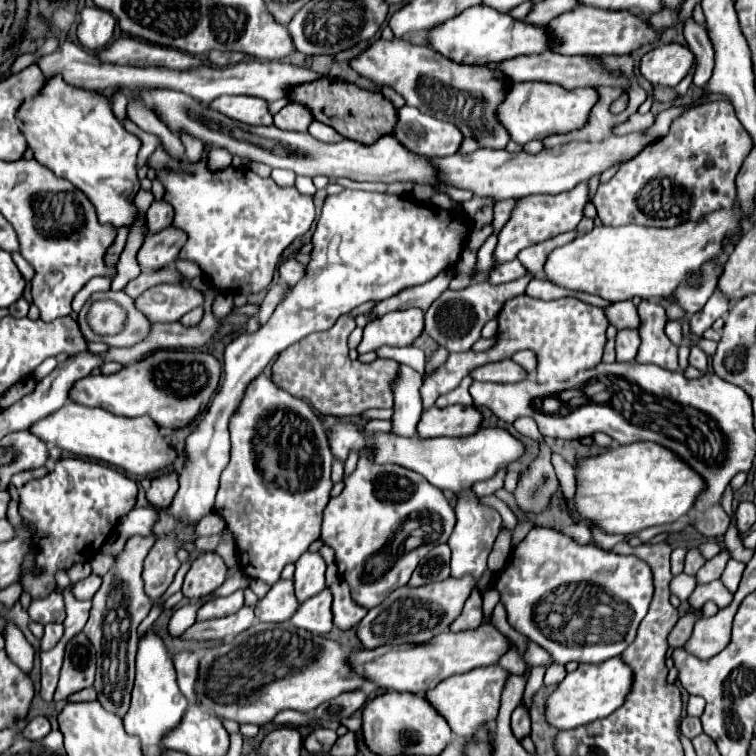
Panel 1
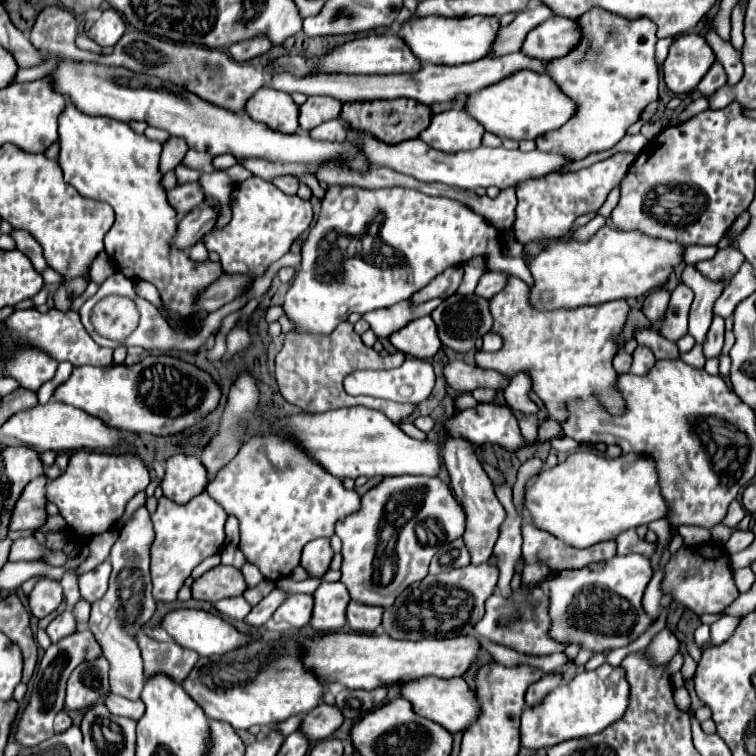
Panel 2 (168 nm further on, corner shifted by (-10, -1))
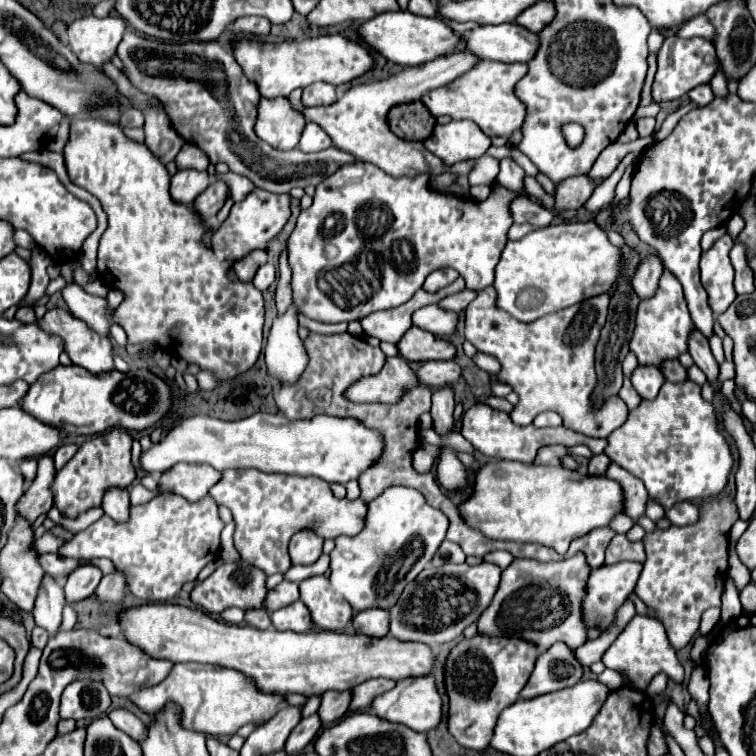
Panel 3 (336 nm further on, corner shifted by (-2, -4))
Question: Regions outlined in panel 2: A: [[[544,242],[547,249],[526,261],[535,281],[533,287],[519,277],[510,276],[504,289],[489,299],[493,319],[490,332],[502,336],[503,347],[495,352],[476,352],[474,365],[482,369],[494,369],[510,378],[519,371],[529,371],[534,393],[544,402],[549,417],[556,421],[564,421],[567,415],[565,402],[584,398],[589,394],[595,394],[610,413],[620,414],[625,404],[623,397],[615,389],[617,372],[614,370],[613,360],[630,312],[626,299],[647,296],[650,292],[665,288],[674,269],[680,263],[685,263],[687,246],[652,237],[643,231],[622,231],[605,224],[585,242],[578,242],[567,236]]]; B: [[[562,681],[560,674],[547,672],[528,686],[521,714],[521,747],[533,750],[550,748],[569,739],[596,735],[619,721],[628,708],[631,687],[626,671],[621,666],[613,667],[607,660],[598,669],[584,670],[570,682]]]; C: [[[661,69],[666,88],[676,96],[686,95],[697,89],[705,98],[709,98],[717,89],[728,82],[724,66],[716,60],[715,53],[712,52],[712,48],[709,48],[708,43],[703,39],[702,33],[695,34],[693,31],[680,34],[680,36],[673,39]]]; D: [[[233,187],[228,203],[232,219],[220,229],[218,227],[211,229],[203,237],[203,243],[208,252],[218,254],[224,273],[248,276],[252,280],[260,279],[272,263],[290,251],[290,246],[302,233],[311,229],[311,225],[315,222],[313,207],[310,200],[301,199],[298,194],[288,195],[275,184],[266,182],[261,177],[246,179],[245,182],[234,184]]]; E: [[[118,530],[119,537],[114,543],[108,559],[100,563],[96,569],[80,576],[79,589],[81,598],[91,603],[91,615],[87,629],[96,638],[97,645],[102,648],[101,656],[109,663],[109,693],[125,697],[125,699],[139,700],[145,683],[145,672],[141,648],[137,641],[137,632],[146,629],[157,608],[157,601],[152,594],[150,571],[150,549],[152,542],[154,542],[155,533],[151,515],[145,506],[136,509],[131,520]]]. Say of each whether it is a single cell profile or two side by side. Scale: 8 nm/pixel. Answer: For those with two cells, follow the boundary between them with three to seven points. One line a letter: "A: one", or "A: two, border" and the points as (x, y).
A: two, border (530, 287), (529, 300), (540, 310), (596, 305), (618, 298), (625, 300)
B: two, border (562, 683), (538, 705), (525, 706)
C: two, border (716, 61), (700, 79), (696, 86), (697, 88)
D: one
E: two, border (107, 560), (111, 565), (107, 587), (104, 590), (104, 594), (91, 604)

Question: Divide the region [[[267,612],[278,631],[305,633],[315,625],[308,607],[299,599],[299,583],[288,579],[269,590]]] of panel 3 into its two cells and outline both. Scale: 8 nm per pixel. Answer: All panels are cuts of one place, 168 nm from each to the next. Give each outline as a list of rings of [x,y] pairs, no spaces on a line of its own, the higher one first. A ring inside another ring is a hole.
[[[282,580],[275,588],[269,590],[267,595],[267,612],[275,612],[279,608],[297,602],[299,599],[299,583]]]
[[[298,599],[297,602],[269,613],[273,629],[305,633],[315,625],[308,607]]]

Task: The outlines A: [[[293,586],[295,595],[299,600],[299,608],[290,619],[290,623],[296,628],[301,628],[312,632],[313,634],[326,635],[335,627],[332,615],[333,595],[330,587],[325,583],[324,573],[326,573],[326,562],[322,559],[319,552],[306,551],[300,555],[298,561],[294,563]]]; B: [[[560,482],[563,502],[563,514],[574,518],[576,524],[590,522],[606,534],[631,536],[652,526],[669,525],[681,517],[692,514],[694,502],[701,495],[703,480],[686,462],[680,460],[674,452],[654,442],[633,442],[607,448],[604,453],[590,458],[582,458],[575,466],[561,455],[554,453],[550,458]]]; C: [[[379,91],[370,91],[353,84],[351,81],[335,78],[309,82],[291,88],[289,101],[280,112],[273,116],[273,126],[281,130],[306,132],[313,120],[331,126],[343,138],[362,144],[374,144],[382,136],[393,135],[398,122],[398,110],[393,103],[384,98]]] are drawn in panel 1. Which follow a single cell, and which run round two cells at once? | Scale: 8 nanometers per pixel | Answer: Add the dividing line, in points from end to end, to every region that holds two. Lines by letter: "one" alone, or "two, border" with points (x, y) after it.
A: two, border (326, 587), (316, 595), (310, 596), (299, 603)
B: two, border (575, 466), (575, 492), (573, 500), (571, 503), (563, 500)
C: two, border (290, 102), (297, 101), (305, 105), (314, 119)

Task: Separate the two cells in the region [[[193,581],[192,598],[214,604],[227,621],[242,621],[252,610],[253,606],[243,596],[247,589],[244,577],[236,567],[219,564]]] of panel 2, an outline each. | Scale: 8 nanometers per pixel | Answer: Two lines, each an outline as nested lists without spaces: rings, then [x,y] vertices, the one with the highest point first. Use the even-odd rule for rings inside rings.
[[[224,564],[212,567],[193,581],[192,598],[212,604],[216,604],[220,599],[243,595],[247,589],[241,570]]]
[[[236,595],[220,599],[214,604],[214,607],[218,610],[220,616],[227,621],[242,621],[250,613],[253,606],[244,599],[243,595]]]

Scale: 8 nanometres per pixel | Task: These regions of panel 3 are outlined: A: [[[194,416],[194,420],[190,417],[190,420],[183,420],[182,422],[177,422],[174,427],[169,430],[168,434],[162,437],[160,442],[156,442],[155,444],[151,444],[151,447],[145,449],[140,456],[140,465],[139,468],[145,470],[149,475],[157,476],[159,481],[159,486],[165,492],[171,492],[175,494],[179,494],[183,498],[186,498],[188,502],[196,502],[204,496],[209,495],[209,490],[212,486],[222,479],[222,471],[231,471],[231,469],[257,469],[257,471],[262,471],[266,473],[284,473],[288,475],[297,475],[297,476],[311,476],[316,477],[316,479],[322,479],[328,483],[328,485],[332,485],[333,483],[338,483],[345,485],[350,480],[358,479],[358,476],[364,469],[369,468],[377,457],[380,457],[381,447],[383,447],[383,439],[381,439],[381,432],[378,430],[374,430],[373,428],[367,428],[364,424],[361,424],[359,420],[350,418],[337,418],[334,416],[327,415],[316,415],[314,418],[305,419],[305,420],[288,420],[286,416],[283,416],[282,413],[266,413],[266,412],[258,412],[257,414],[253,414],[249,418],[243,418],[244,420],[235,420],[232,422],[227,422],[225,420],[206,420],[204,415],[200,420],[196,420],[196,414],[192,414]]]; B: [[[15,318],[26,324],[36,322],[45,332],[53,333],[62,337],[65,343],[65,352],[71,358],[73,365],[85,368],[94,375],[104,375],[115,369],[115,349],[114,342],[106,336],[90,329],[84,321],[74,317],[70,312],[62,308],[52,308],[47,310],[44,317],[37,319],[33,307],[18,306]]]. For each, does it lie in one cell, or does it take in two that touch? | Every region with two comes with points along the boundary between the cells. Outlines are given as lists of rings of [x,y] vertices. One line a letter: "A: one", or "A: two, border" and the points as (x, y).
A: two, border (221, 473), (205, 463), (181, 462), (176, 463), (169, 470), (163, 471), (157, 476)
B: one

